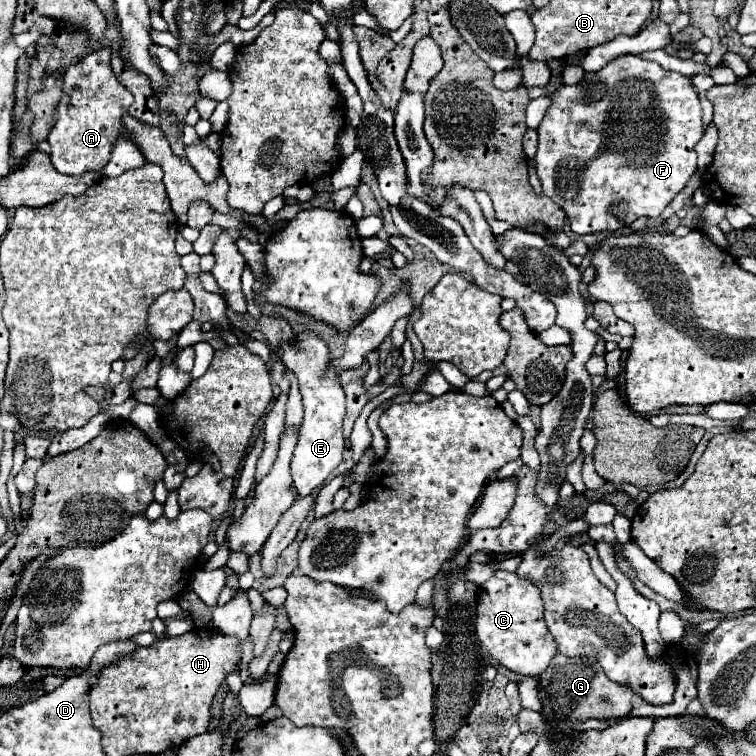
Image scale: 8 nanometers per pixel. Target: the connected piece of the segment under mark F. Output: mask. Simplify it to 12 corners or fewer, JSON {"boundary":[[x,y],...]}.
{"boundary":[[623,55],[537,129],[569,229],[659,217],[697,171],[689,77]]}

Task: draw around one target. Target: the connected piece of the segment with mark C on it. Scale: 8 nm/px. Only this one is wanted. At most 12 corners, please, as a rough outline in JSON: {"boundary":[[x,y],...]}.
{"boundary":[[509,571],[481,585],[489,655],[541,677],[557,655],[537,587]]}

